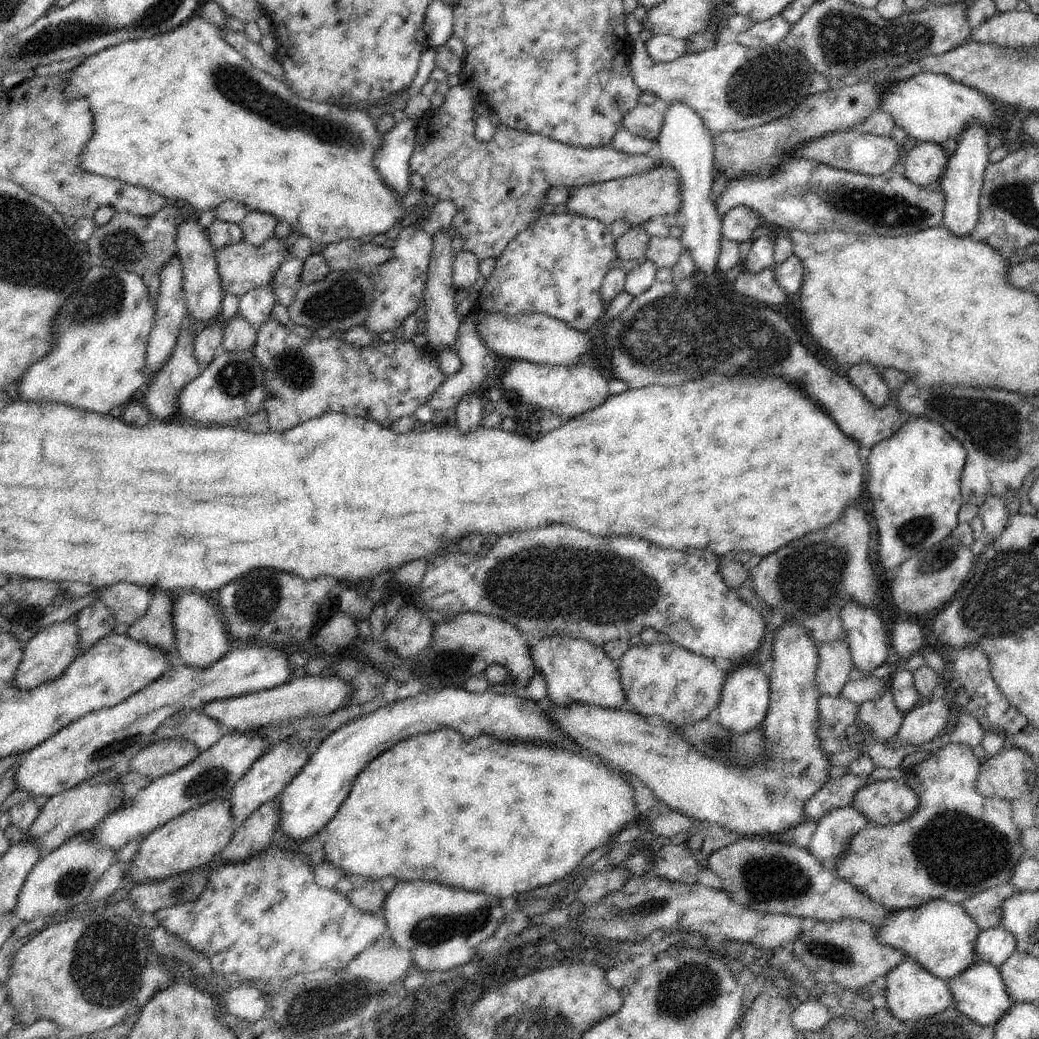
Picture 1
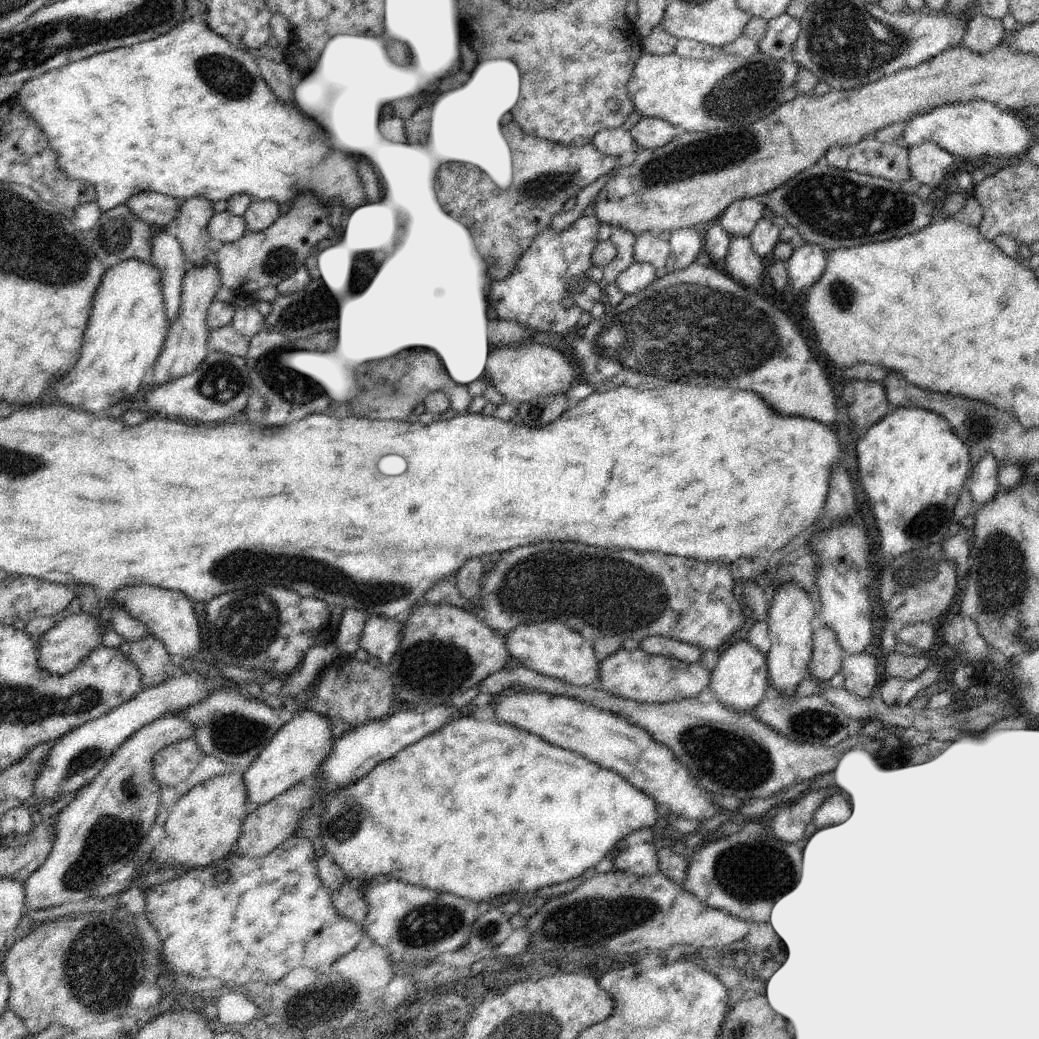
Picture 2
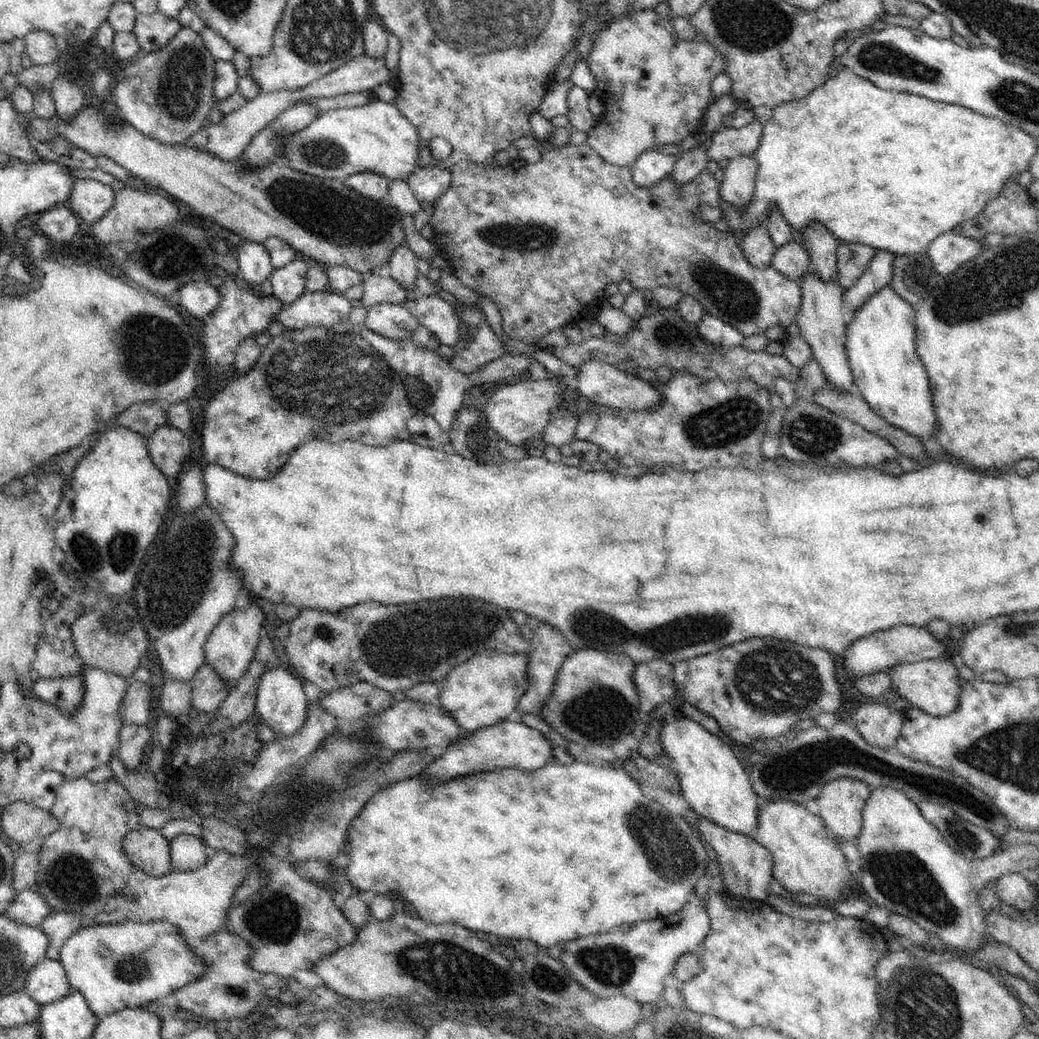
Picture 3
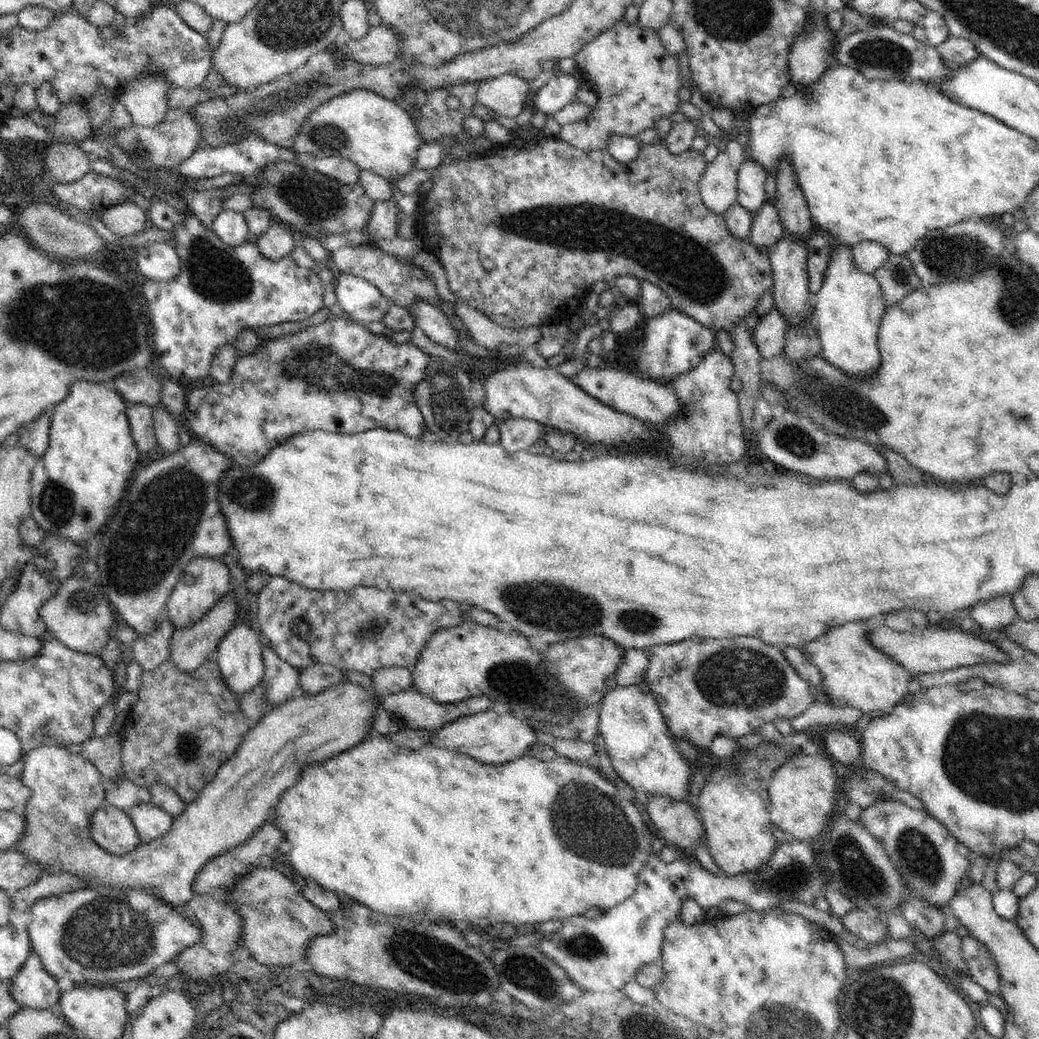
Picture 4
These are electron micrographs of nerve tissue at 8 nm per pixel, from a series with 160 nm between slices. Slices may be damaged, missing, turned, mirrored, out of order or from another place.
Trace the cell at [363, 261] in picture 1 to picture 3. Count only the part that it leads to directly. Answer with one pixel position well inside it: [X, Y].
[344, 383]

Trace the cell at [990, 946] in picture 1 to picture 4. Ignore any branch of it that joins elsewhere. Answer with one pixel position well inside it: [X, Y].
[8, 949]

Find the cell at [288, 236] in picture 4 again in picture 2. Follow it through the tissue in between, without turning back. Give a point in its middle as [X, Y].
[741, 263]

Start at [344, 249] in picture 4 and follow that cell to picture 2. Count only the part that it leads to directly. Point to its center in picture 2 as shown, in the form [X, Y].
[648, 248]

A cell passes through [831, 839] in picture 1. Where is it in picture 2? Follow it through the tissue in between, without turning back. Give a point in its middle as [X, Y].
[834, 812]

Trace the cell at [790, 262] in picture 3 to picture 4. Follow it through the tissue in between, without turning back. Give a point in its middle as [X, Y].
[767, 230]

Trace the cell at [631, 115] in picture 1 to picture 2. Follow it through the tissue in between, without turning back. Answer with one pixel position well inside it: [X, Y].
[651, 132]

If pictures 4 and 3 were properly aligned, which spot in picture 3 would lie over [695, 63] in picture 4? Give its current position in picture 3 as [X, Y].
[712, 71]

